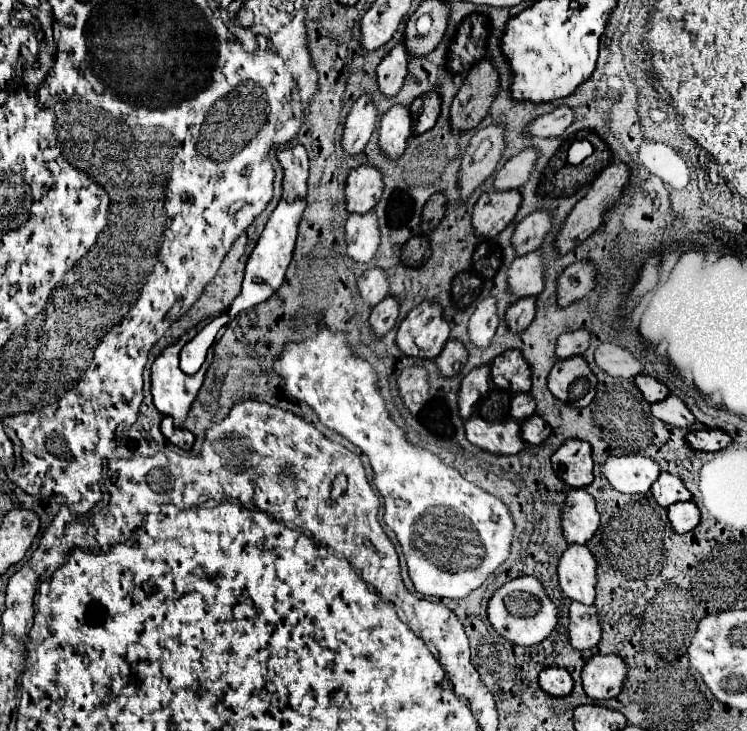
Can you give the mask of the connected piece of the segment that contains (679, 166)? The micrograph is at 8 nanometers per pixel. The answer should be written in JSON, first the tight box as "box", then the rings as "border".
{"box":[639,143,689,189],"border":[[[645,143],[639,149],[639,163],[657,175],[665,185],[673,189],[685,189],[689,185],[689,167],[677,151],[663,143]]]}

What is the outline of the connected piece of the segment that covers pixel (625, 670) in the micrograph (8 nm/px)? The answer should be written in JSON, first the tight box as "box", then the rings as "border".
{"box":[581,653,629,699],"border":[[[615,653],[593,655],[581,671],[583,689],[591,699],[617,697],[625,685],[627,675],[629,675],[629,665],[623,661],[623,657]]]}

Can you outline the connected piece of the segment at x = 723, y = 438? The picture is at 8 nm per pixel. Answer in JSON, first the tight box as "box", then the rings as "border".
{"box":[687,429,731,451],"border":[[[699,429],[687,433],[689,445],[697,451],[721,451],[731,445],[731,437],[727,431],[721,429]]]}

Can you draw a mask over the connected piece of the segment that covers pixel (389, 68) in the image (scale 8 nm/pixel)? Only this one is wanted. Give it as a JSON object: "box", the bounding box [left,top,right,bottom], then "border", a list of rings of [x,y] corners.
{"box":[377,41,411,97],"border":[[[405,41],[395,45],[379,63],[377,67],[377,83],[385,97],[397,95],[397,91],[403,87],[403,81],[409,73],[409,61],[411,53],[405,47]]]}

